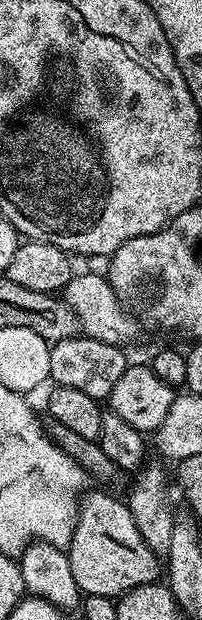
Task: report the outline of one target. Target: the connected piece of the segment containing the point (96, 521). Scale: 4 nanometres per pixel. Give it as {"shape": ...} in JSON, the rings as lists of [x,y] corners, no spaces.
{"shape":[[[90,490],[81,497],[68,555],[79,593],[86,596],[117,598],[136,586],[155,583],[160,576],[159,553],[150,549],[136,528],[136,518],[132,518],[129,503],[106,492]]]}

